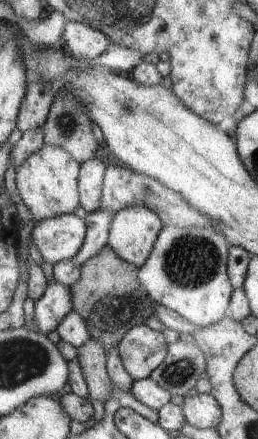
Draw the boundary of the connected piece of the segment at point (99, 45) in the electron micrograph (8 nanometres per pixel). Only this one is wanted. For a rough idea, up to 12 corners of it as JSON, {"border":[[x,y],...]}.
{"border":[[68,21],[60,50],[92,60],[110,44],[102,31]]}

